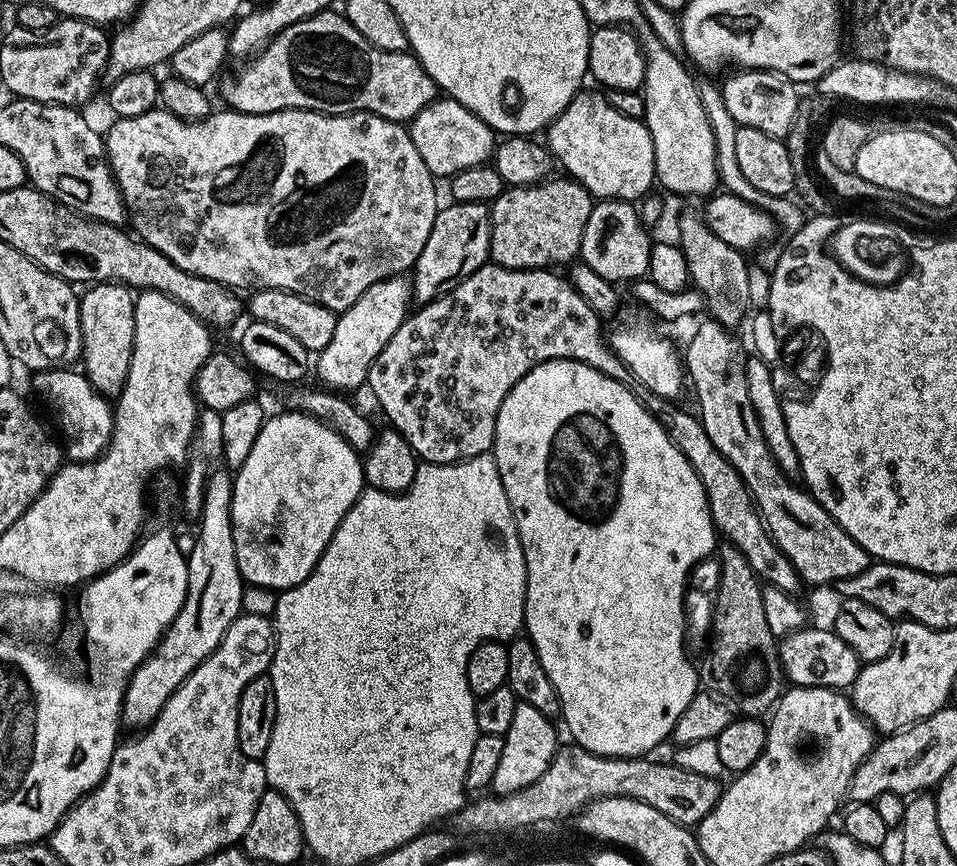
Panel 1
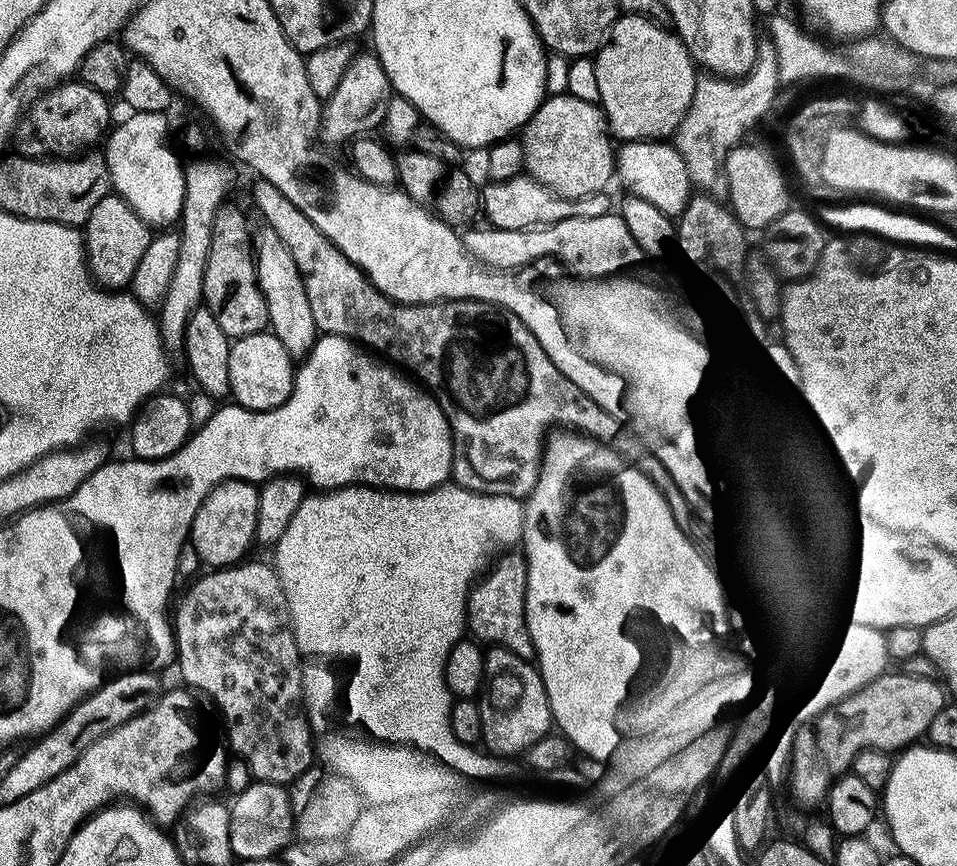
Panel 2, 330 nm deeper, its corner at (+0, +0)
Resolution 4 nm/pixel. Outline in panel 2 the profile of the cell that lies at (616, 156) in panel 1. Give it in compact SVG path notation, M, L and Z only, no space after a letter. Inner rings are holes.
M630 140L621 143L614 156L614 168L618 173L618 180L628 187L627 191L631 195L658 206L662 214L679 217L689 202L688 164L671 143L664 140Z

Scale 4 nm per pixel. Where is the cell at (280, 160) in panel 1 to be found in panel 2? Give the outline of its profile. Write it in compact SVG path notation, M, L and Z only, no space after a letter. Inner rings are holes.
M357 53L343 75L342 82L338 82L338 90L329 96L322 104L322 136L323 139L333 140L340 144L343 140L349 142L363 137L365 133L372 134L384 123L387 114L388 100L394 95L392 84L388 80L386 70L380 65L375 53Z

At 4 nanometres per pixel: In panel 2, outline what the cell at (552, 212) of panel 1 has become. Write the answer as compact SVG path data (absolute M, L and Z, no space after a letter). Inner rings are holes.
M567 94L549 95L524 125L522 143L527 175L557 196L565 196L570 202L581 201L603 192L608 188L607 184L614 180L614 140L610 135L608 119L604 117L604 110L599 103L582 102L582 98Z

